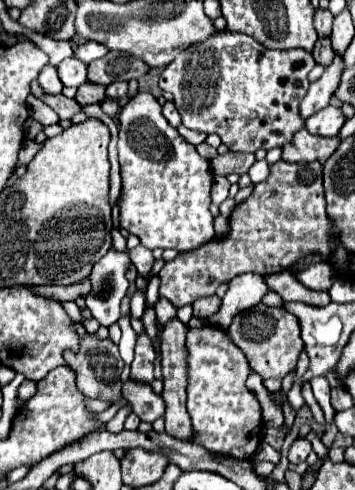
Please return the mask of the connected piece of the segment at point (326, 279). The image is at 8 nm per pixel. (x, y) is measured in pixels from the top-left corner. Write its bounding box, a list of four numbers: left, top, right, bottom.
[298,264,334,290]

